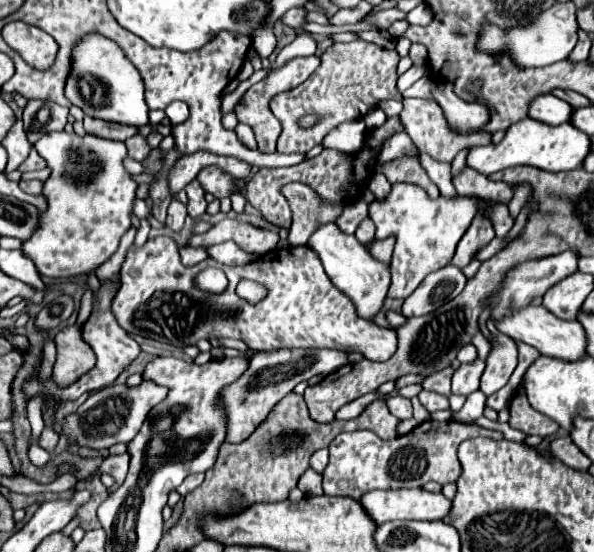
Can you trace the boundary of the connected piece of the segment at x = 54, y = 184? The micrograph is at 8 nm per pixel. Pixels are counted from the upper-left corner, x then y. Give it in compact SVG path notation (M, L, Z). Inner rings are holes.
M45 133L35 145L37 153L47 161L51 167L51 174L45 181L43 195L47 197L49 209L41 213L39 219L39 229L31 239L23 243L23 253L33 259L37 265L37 271L47 277L71 277L71 275L81 275L89 273L91 269L97 269L103 261L109 259L111 253L115 253L121 235L129 229L131 225L131 211L133 211L133 199L135 199L135 189L137 183L131 179L131 175L123 169L123 159L127 157L125 143L121 141L109 141L101 139L95 135L85 135L77 137L75 133ZM79 165L89 165L91 171L81 177Z

